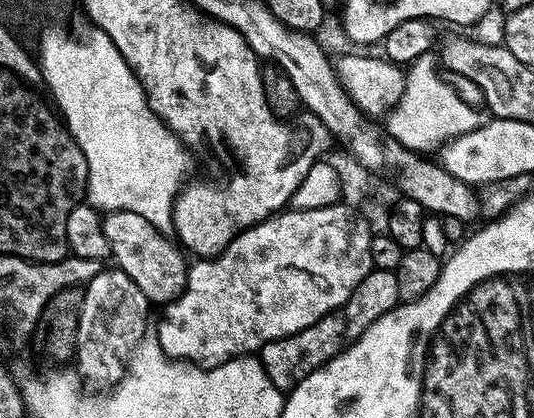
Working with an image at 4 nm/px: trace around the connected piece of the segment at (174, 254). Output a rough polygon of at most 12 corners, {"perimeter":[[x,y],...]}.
{"perimeter":[[134,211],[103,214],[115,268],[175,301],[189,262]]}

